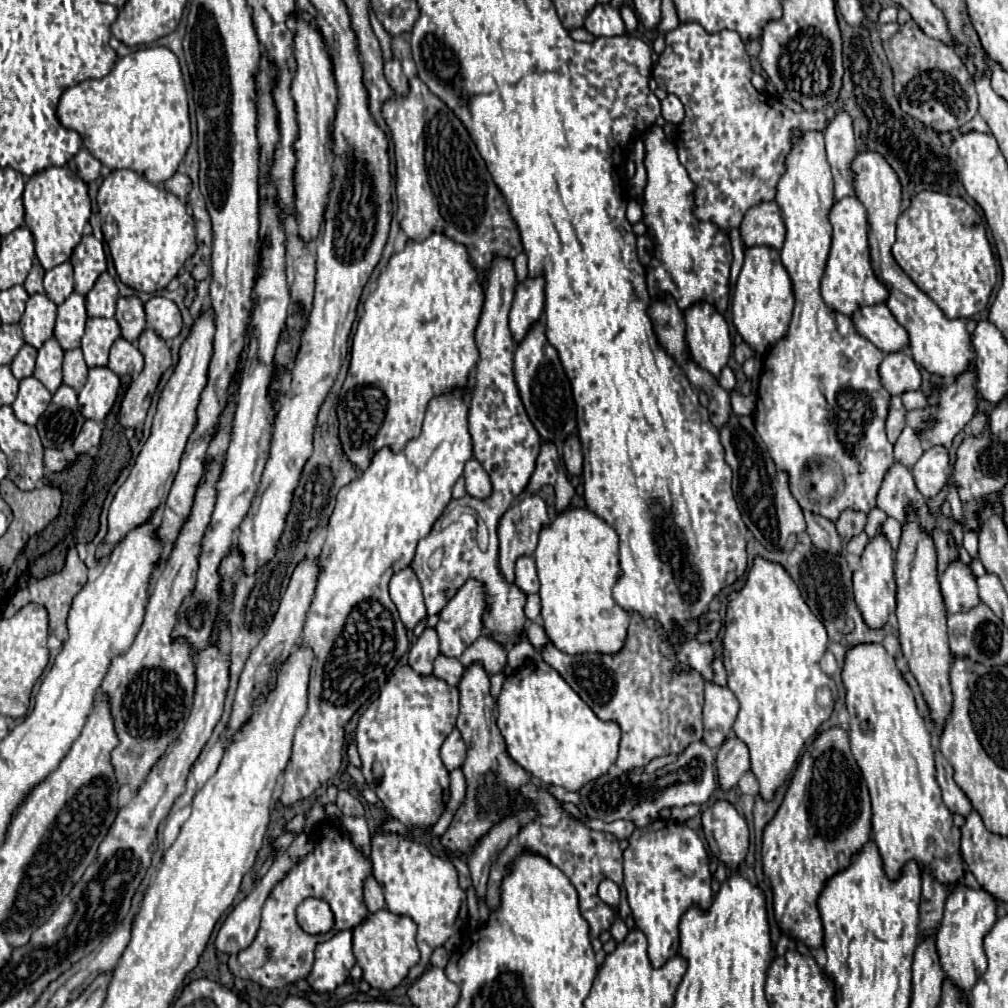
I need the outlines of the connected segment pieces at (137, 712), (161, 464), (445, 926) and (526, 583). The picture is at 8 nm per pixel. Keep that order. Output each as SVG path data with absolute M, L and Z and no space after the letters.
M239 372L233 376L233 382L227 392L227 404L219 416L215 426L215 436L209 442L207 462L203 480L197 486L193 508L189 518L185 520L175 546L169 558L163 562L161 572L151 588L147 612L143 626L131 644L131 648L113 658L109 672L101 684L101 692L107 692L111 698L111 712L115 722L115 732L119 736L119 746L113 750L113 766L117 774L119 786L129 786L133 792L141 786L153 764L167 750L167 746L183 732L183 726L189 718L189 708L193 704L193 688L195 688L195 668L189 652L189 642L185 638L171 638L177 626L177 612L187 596L193 594L199 570L199 554L201 540L205 530L209 528L211 514L217 500L217 482L221 480L225 468L225 454L231 442L233 416L237 408L237 392L239 392Z
M207 308L195 320L187 340L183 342L179 350L179 364L161 392L151 434L147 442L143 444L129 478L125 480L125 484L119 488L119 492L113 498L113 504L109 508L109 532L105 536L105 542L97 550L97 558L105 558L113 550L113 546L119 540L123 540L123 536L129 530L149 520L155 514L155 510L161 504L165 504L169 488L179 470L179 460L183 456L185 444L197 426L197 406L199 406L201 392L205 390L207 378L209 378L213 338L215 338L215 312L213 308Z
M399 834L373 836L371 864L373 876L385 892L387 910L399 916L409 916L419 928L417 946L420 950L420 961L405 979L409 986L424 972L431 952L443 946L443 942L457 932L457 918L466 902L466 892L459 888L455 868L447 860L431 854L425 844L413 838L403 838Z
M523 556L523 558L517 560L517 566L515 566L515 584L525 594L539 592L539 578L537 578L537 568L535 568L535 560L533 558Z

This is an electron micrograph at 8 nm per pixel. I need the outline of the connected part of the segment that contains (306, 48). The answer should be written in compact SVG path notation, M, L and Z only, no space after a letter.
M301 18L289 20L287 26L295 32L293 50L297 58L297 72L291 86L291 96L297 106L299 140L295 142L297 166L295 166L295 210L299 236L303 240L313 240L323 222L323 210L327 204L327 190L331 188L331 124L335 118L337 88L333 80L331 60L325 50L321 34L311 22Z

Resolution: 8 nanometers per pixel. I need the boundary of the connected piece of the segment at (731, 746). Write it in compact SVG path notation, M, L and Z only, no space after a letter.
M729 738L719 750L717 750L717 778L723 792L735 788L745 772L749 772L749 752L739 742L739 738Z

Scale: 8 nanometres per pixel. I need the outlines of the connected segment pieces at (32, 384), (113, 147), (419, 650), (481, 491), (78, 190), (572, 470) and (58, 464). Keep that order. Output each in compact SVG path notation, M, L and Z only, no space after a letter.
M25 378L19 386L17 400L13 402L13 412L17 420L35 426L39 418L43 416L47 404L51 402L51 392L37 380L37 378Z
M151 46L131 52L125 58L119 58L105 78L85 80L77 86L67 88L57 106L57 116L65 128L79 132L85 148L103 166L111 170L133 170L137 174L143 174L151 184L161 184L169 180L177 172L177 166L183 162L185 152L191 144L189 104L181 78L179 60L169 48L163 46Z
M425 628L425 632L419 636L417 642L411 644L409 650L409 666L419 676L429 676L433 672L433 662L439 656L439 640L435 630Z
M471 458L471 460L465 464L463 478L465 478L467 494L471 494L471 496L475 496L475 498L487 498L487 496L491 494L489 476L487 476L487 472L483 470L483 466L481 466L475 458Z
M47 168L31 176L23 192L25 224L35 238L35 254L45 270L51 270L67 262L81 242L83 226L91 216L91 200L87 194L87 184L69 168Z
M575 436L567 438L567 442L563 444L563 460L565 460L565 468L571 476L581 476L581 472L583 472L583 454L581 454L579 440Z
M45 450L45 468L49 472L61 472L67 468L67 460L61 450Z

